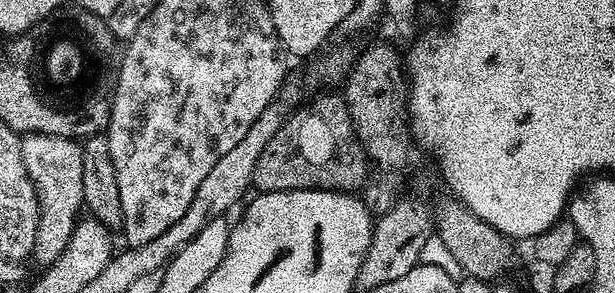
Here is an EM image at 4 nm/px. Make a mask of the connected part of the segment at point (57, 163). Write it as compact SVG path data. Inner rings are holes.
M30 132L21 136L23 163L30 175L31 182L37 190L37 198L40 204L40 224L37 237L34 240L32 259L38 260L41 266L54 264L63 254L67 242L71 238L77 221L83 212L85 199L83 198L83 154L82 145L76 139L67 136L52 136L51 134L39 134Z

